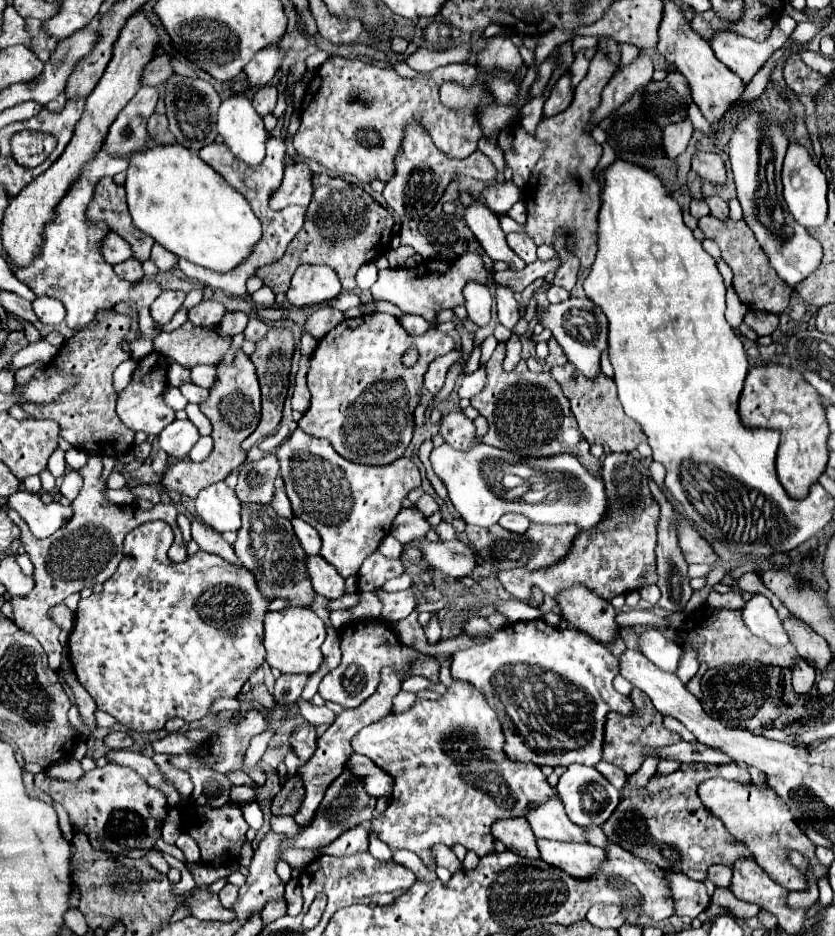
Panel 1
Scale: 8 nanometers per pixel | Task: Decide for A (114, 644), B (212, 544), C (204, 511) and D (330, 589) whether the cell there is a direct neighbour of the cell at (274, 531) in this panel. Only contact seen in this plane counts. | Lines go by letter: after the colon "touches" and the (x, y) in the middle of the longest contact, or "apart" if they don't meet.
A: touches (256, 583)
B: touches (236, 555)
C: touches (240, 518)
D: touches (309, 575)

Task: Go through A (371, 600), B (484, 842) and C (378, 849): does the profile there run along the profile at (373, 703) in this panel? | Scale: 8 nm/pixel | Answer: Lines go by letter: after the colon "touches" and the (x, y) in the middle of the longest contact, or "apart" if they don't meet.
A: apart
B: touches (364, 727)
C: apart

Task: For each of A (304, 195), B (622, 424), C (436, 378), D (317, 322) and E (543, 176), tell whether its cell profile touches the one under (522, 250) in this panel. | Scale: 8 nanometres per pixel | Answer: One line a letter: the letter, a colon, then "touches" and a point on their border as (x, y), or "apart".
A: apart
B: apart
C: apart
D: apart
E: touches (530, 238)

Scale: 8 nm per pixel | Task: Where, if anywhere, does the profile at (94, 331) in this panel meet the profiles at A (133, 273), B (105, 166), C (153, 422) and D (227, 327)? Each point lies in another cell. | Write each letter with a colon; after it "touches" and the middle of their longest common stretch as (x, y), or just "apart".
A: apart
B: touches (95, 318)
C: touches (119, 416)
D: apart

